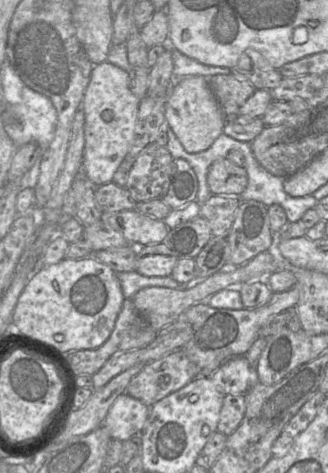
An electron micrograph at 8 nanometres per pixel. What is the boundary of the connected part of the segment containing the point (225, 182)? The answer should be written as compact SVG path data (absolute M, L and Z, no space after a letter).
M227 158L214 161L208 169L207 184L212 195L238 196L248 183L247 172Z

